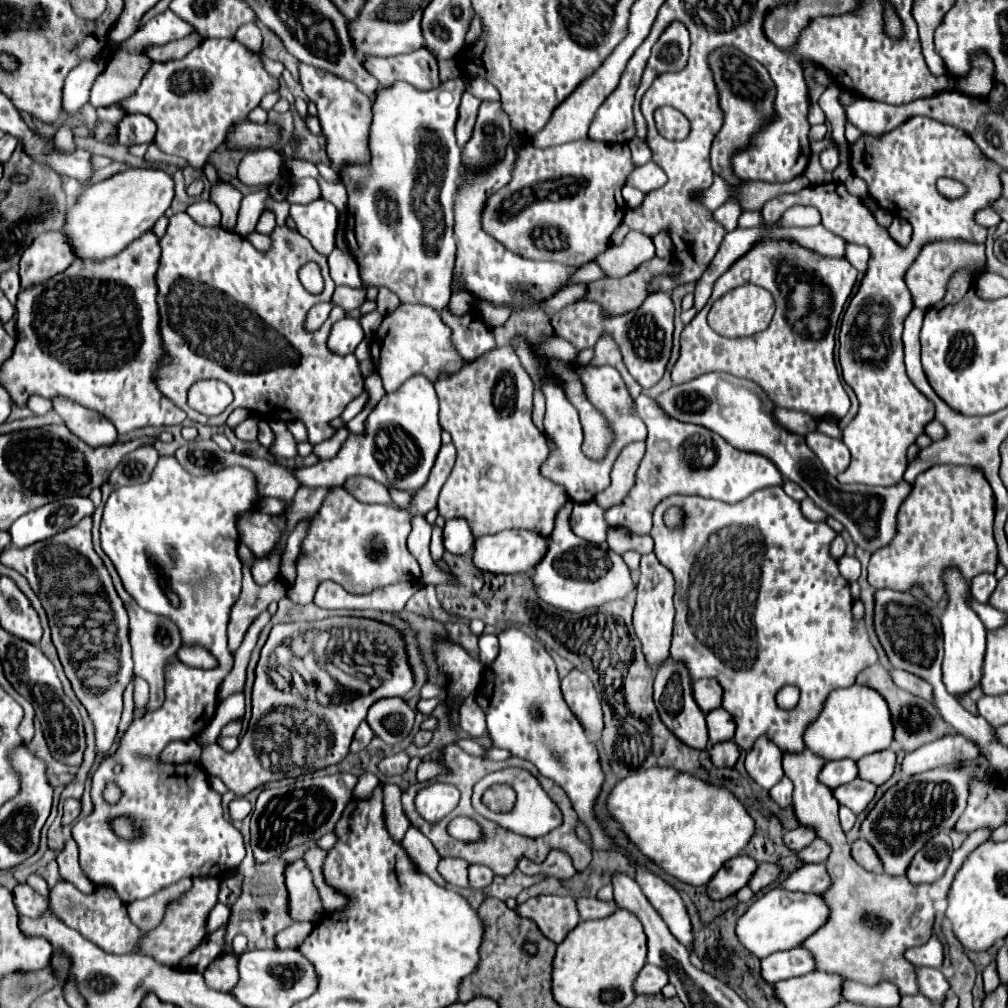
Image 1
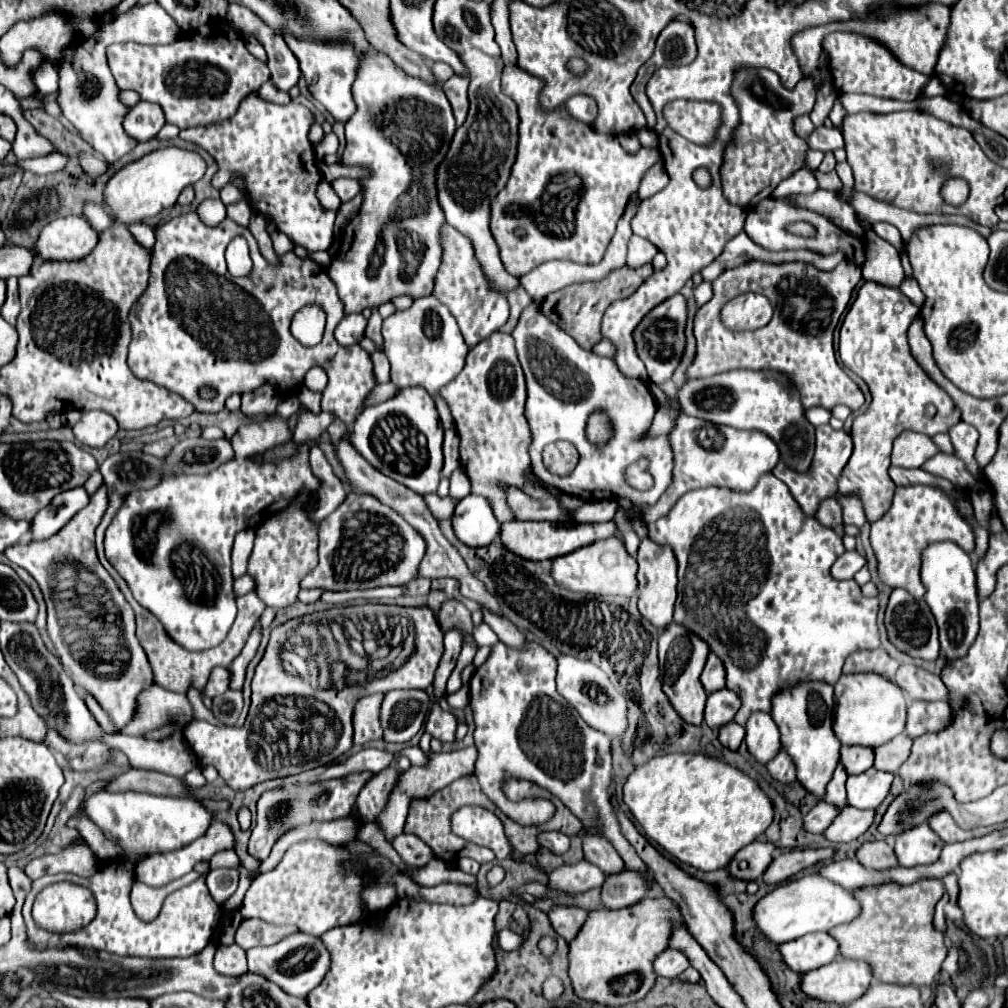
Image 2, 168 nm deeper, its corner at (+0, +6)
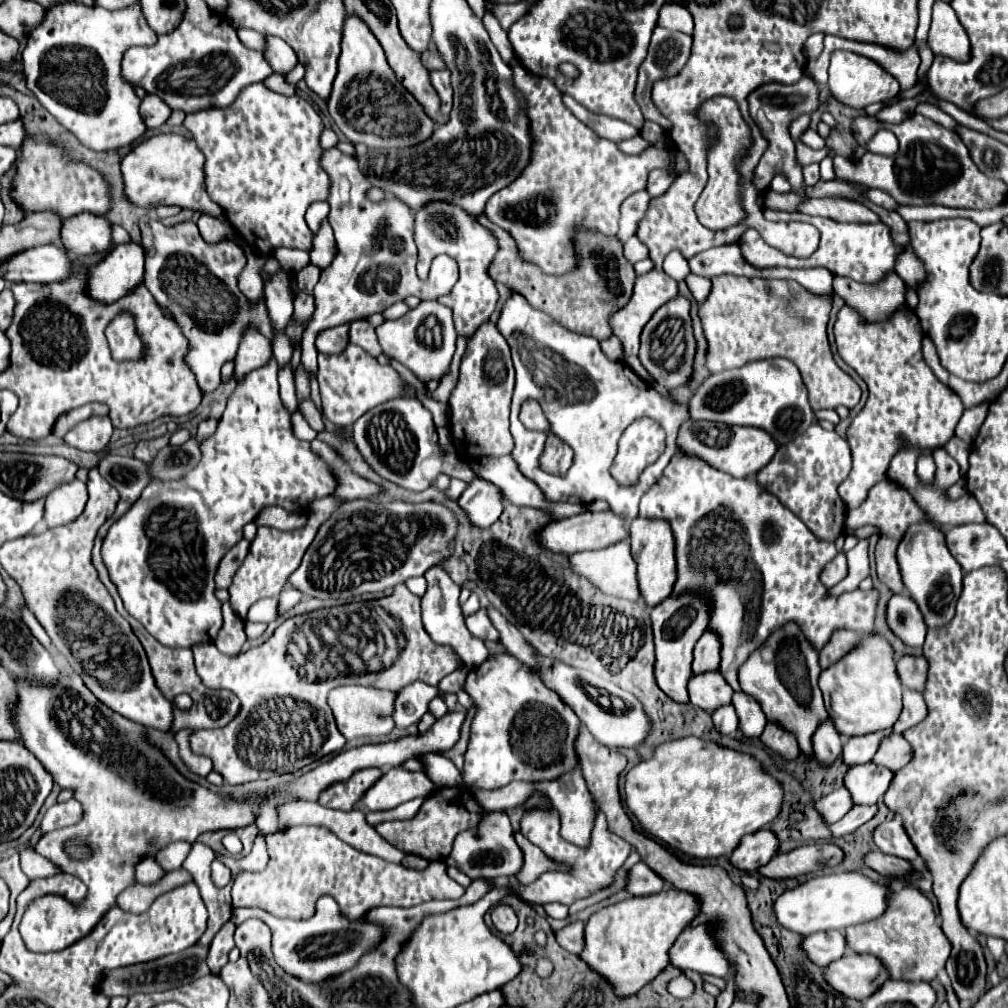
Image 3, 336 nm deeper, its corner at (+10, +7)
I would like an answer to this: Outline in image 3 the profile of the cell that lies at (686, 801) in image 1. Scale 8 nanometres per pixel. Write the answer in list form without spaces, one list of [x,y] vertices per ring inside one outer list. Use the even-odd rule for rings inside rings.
[[[685,737],[659,745],[649,759],[637,763],[625,775],[625,805],[635,815],[643,831],[653,839],[659,839],[663,845],[679,849],[695,859],[729,857],[743,835],[763,829],[777,817],[781,801],[781,785],[767,775],[753,757],[697,737]]]

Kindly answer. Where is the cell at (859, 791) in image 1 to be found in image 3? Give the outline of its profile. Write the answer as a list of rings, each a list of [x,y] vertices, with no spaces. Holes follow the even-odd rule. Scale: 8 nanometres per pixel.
[[[875,763],[855,765],[845,773],[843,785],[851,793],[855,805],[875,805],[887,791],[893,773]]]

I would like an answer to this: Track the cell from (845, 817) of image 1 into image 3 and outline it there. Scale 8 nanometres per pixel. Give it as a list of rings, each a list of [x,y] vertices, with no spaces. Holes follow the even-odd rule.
[[[827,719],[823,725],[819,725],[813,737],[813,749],[819,761],[819,767],[829,769],[835,763],[835,759],[841,755],[841,747],[843,747],[841,735],[831,725],[831,719]]]

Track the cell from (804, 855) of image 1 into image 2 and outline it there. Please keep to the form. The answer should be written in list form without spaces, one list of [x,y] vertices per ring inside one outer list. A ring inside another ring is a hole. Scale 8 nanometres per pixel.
[[[845,806],[837,820],[825,830],[825,838],[833,844],[851,842],[859,838],[875,820],[875,810],[859,810],[853,806]]]

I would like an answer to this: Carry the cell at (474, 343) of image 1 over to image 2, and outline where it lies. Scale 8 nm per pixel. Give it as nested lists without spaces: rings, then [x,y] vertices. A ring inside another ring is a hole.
[[[449,224],[441,228],[441,248],[443,248],[443,260],[441,270],[437,272],[435,278],[433,296],[451,310],[467,346],[473,348],[477,342],[485,340],[491,332],[499,330],[507,322],[509,302],[503,292],[497,292],[491,286],[479,260],[475,258],[475,248],[469,242],[469,238],[459,234],[459,230],[453,230],[453,226]]]

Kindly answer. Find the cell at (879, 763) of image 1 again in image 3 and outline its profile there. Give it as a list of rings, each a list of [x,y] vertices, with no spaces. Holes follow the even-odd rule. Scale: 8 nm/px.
[[[891,733],[881,741],[879,751],[873,757],[873,763],[881,765],[881,767],[887,767],[889,771],[897,771],[903,765],[907,765],[909,759],[911,759],[911,747],[905,741],[905,737],[897,735],[897,733]]]

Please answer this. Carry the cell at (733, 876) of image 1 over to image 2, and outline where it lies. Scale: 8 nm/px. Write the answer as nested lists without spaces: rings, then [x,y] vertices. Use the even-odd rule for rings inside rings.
[[[765,840],[751,842],[749,846],[745,846],[745,850],[737,852],[733,862],[729,864],[731,876],[743,878],[743,880],[759,880],[765,868],[773,860],[773,850],[775,846],[771,842],[765,842]]]

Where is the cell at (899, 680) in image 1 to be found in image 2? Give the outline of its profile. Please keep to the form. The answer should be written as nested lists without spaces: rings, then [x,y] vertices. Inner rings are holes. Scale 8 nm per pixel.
[[[915,664],[899,666],[895,682],[907,692],[911,700],[949,700],[949,692],[937,674],[927,672]]]

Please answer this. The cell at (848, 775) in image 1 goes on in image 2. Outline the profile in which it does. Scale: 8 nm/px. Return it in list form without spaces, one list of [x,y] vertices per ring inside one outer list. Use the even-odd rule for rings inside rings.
[[[841,746],[841,762],[847,774],[861,774],[873,766],[873,748]]]

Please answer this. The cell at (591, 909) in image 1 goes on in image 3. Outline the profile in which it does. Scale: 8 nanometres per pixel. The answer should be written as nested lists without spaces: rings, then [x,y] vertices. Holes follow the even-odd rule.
[[[637,863],[629,873],[627,873],[627,885],[625,891],[633,897],[641,897],[641,895],[653,895],[667,889],[667,883],[655,875],[645,863]]]

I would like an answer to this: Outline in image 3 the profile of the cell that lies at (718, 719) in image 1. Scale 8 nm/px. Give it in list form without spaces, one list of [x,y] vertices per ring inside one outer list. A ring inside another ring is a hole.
[[[719,671],[693,675],[689,681],[691,705],[707,713],[713,713],[723,705],[731,705],[731,697],[733,697],[733,689],[727,685],[727,681],[723,681]]]

